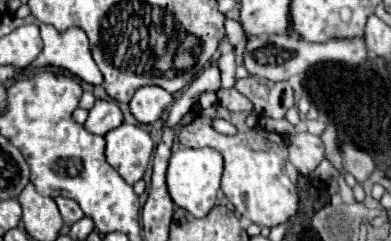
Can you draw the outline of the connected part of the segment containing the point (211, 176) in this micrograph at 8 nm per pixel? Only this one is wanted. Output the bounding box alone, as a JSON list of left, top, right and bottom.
[167,148,223,218]

